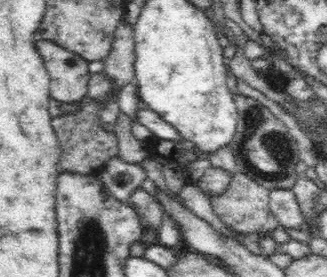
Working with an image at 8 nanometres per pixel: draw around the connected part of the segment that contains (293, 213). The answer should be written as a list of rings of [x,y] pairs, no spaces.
[[[285,185],[270,191],[269,206],[273,216],[284,228],[301,229],[304,225],[295,194]]]

